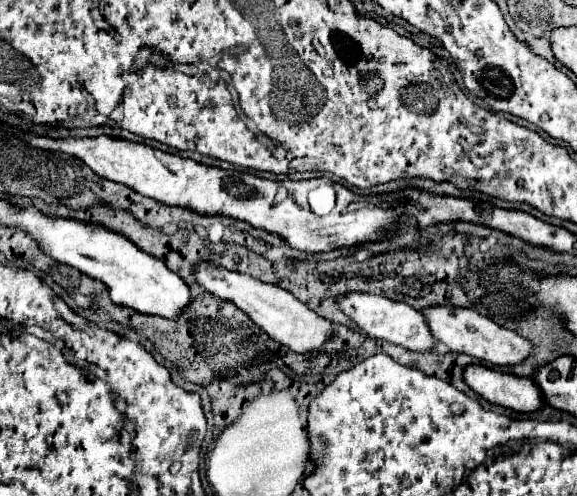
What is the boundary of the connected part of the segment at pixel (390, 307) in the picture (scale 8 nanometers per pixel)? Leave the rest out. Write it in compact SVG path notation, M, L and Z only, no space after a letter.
M348 293L346 297L338 297L338 305L366 335L370 335L374 339L386 339L386 341L390 341L394 345L402 345L410 351L432 351L438 345L430 327L426 325L422 311L418 311L406 303L390 301L386 297L378 297L378 295L370 295L370 293Z

